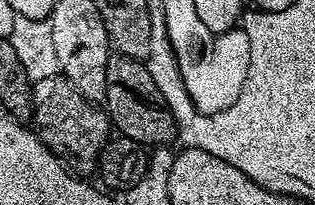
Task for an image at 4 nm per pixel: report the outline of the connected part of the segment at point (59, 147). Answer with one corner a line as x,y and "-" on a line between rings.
60,72
53,78
33,83
33,121
31,126
37,139
44,146
49,147
65,163
66,167
77,172
85,172
81,170
89,170
96,164
97,157
100,156
101,149
105,146
105,141
108,140
109,134
111,135
111,123
104,109
100,105
89,102
83,96
79,96
79,88
75,88
75,84
71,84
71,80
67,80
65,75

